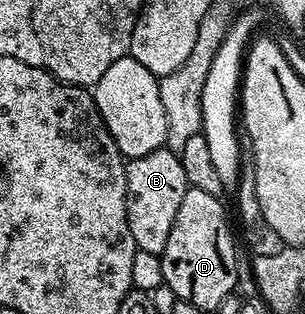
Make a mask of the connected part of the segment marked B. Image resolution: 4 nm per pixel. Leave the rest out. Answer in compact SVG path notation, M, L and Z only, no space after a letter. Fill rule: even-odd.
M167 147L150 151L150 155L131 158L126 165L126 207L128 208L128 226L130 235L141 253L160 254L166 247L170 227L174 227L174 215L178 215L178 206L182 195L190 188L186 172L180 162L179 152Z

